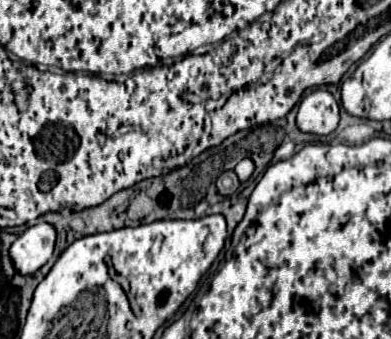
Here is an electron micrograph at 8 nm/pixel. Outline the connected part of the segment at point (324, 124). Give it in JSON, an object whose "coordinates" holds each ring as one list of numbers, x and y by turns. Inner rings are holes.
{"coordinates":[[327,90,307,94,297,110,297,126,303,132,327,136,339,124,339,104]]}

